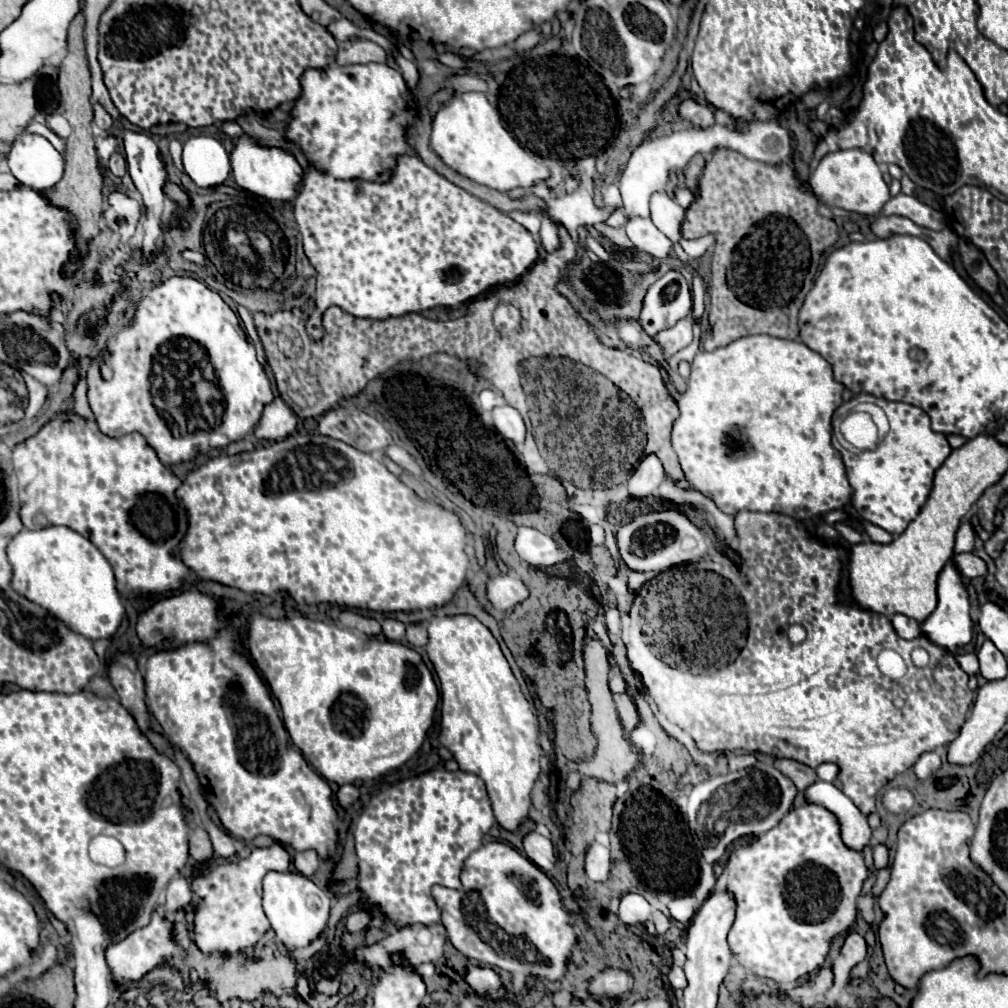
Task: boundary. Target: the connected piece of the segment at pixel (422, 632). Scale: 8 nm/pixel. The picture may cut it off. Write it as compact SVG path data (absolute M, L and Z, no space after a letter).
M420 624L408 626L408 630L406 630L406 640L408 640L414 648L416 648L416 646L426 646L426 642L428 642L426 628L420 626Z

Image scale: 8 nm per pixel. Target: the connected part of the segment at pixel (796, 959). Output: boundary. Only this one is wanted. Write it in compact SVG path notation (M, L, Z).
M800 806L790 810L756 842L730 854L726 886L738 904L736 920L728 932L734 960L740 966L750 968L756 976L776 982L796 982L812 974L828 958L834 938L854 924L856 898L866 876L864 858L844 846L834 814L822 806Z

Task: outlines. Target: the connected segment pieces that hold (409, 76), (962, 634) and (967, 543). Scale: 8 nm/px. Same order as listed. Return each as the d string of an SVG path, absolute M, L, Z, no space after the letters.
M394 52L394 56L396 56L396 62L398 62L400 70L402 70L402 76L404 76L406 84L408 84L410 88L414 88L414 86L418 84L418 68L416 68L416 64L414 64L412 60L402 58L398 52Z
M952 560L942 568L942 572L938 576L938 606L924 622L920 622L920 630L928 640L932 640L934 644L940 644L942 648L946 648L950 652L954 652L956 648L964 648L972 640L970 596L968 596L964 576L960 574L960 570L956 568L956 564Z
M964 520L956 532L956 544L954 544L954 556L960 552L974 552L974 532L968 520Z

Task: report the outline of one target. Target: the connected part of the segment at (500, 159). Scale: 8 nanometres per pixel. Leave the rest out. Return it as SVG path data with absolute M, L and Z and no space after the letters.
M482 92L456 94L440 108L432 124L430 146L458 174L500 192L518 186L530 188L548 178L548 168L542 160L518 144L518 140L504 128L500 112Z

